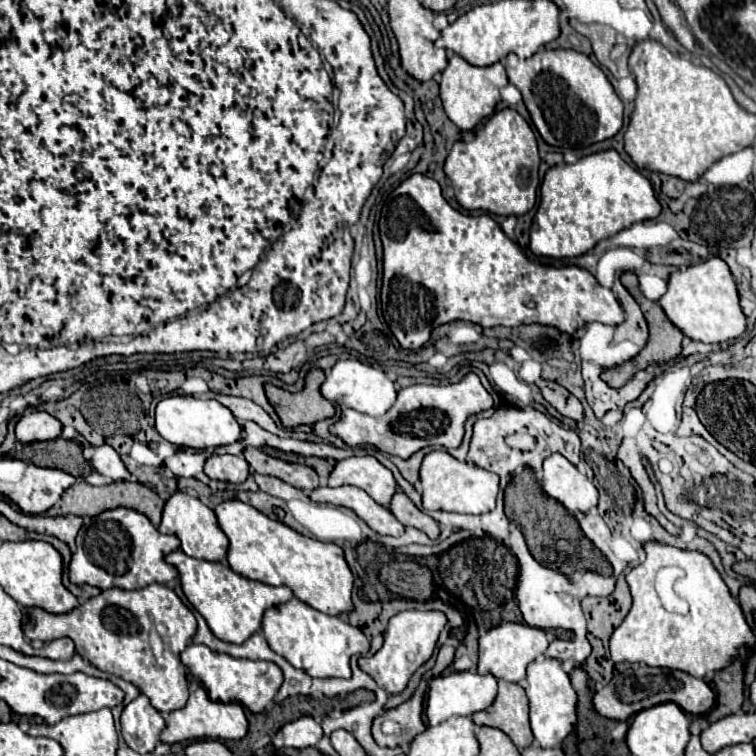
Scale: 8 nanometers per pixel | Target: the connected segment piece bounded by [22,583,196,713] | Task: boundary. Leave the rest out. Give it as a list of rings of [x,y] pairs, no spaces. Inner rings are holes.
[[[154,583],[136,591],[106,589],[66,615],[52,615],[44,609],[24,609],[22,629],[28,639],[40,639],[44,643],[70,637],[82,659],[100,671],[134,683],[160,713],[182,709],[188,701],[186,667],[180,661],[180,653],[196,635],[196,619],[166,585]],[[152,629],[156,629],[160,639],[166,639],[164,651],[158,655],[150,645]]]

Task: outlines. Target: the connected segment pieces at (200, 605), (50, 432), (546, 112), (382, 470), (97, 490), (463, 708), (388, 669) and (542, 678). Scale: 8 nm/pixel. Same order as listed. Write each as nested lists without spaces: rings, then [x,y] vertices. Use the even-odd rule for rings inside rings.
[[[180,549],[168,553],[164,557],[166,563],[174,565],[180,573],[180,585],[190,601],[190,605],[206,619],[210,631],[228,643],[242,643],[246,637],[256,633],[262,623],[262,613],[268,607],[286,603],[292,599],[292,591],[288,587],[272,587],[260,581],[252,581],[248,577],[242,577],[234,573],[226,563],[216,563],[216,561],[202,561],[188,557]]]
[[[32,411],[24,415],[16,425],[16,437],[20,443],[56,439],[62,433],[62,423],[44,411]]]
[[[542,49],[530,59],[518,59],[510,53],[504,59],[504,67],[512,85],[516,85],[524,97],[524,103],[530,111],[530,117],[542,135],[542,139],[554,147],[586,147],[596,141],[614,137],[622,127],[622,101],[614,93],[604,71],[590,61],[588,55],[572,49]]]
[[[362,455],[362,457],[350,457],[344,461],[338,461],[334,471],[330,473],[330,487],[340,485],[354,485],[364,489],[376,503],[388,507],[392,495],[398,489],[398,483],[394,481],[394,475],[390,469],[386,469],[376,457]]]
[[[78,481],[76,485],[68,487],[62,497],[58,499],[58,503],[48,511],[50,515],[66,515],[66,513],[74,513],[74,515],[80,515],[80,517],[94,517],[106,509],[116,509],[116,507],[130,507],[130,509],[136,509],[140,513],[144,513],[150,523],[154,527],[158,527],[160,523],[160,517],[162,517],[162,507],[164,507],[164,501],[148,487],[144,487],[142,483],[112,483],[112,485],[100,485],[100,487],[94,487],[94,485],[88,485],[84,481]]]
[[[470,671],[450,673],[434,677],[428,683],[428,699],[426,699],[426,717],[430,725],[438,725],[450,717],[458,715],[472,715],[476,711],[486,709],[496,697],[496,677],[492,675],[478,675]]]
[[[406,611],[390,617],[388,627],[384,631],[384,645],[372,657],[360,657],[358,665],[364,673],[368,673],[384,691],[400,693],[410,681],[412,673],[422,667],[434,653],[438,635],[446,625],[446,617],[440,611]]]
[[[544,655],[534,659],[528,665],[528,677],[524,689],[530,699],[530,725],[534,741],[544,749],[560,745],[576,723],[576,691],[572,689],[570,679],[562,669],[562,663],[558,659],[550,659]]]

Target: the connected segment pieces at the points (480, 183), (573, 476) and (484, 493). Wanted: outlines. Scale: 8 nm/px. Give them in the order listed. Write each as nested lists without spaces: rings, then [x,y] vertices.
[[[512,107],[496,111],[474,141],[456,141],[446,157],[444,173],[448,175],[456,199],[464,209],[482,209],[496,215],[524,215],[536,203],[538,145],[532,127]]]
[[[560,453],[543,462],[542,489],[570,513],[586,513],[598,503],[596,487]]]
[[[430,451],[420,467],[420,483],[422,483],[422,503],[424,509],[440,509],[440,511],[456,511],[456,513],[472,513],[480,515],[492,511],[498,495],[498,475],[490,473],[482,467],[470,465],[466,461],[454,459],[446,451]]]

